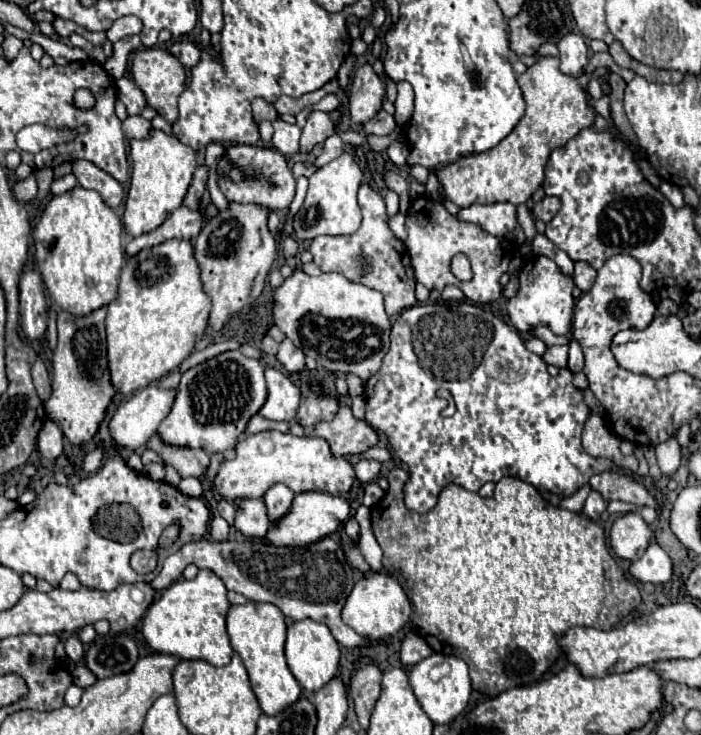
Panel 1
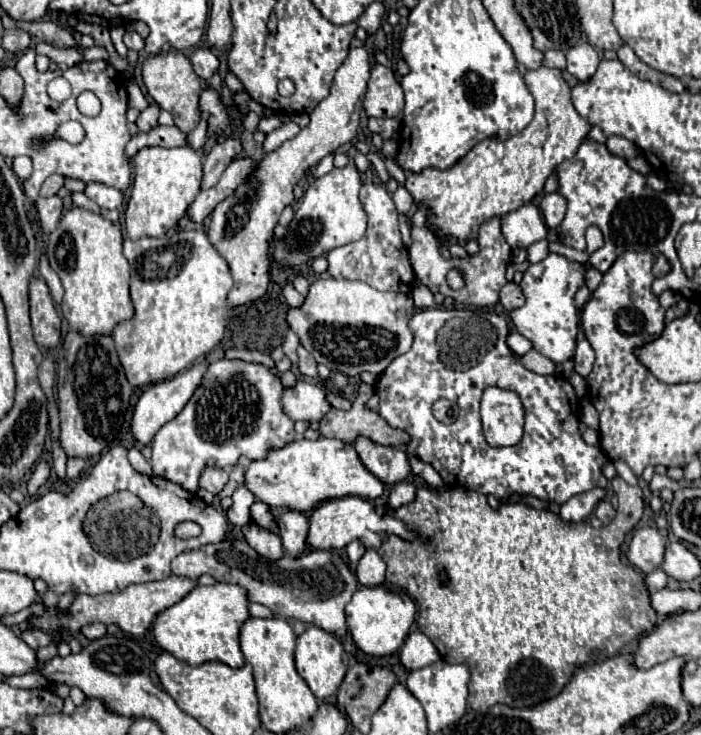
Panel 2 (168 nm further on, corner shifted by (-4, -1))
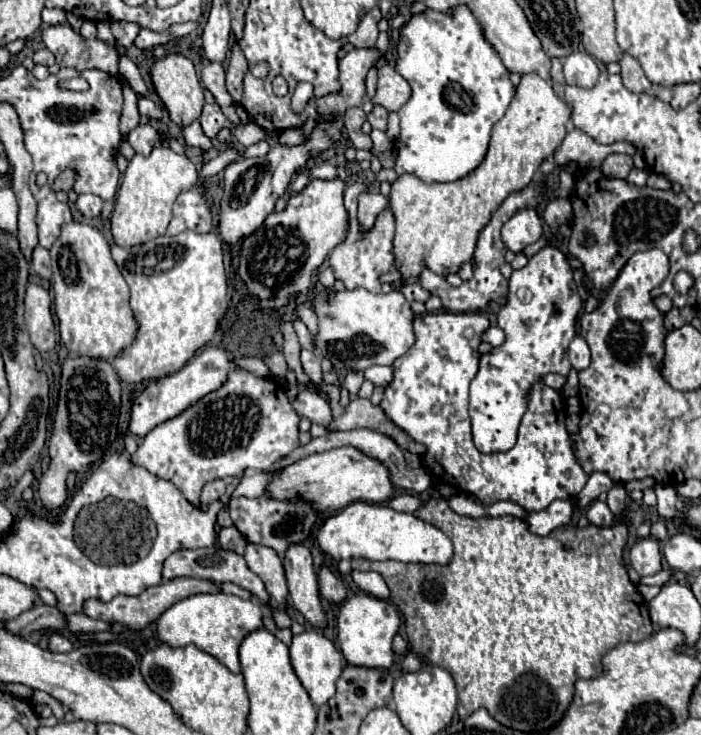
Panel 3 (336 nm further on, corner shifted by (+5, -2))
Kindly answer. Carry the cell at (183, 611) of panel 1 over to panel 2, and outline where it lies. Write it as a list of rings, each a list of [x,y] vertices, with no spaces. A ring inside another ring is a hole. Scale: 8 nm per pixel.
[[[217,582],[215,586],[197,586],[181,602],[163,610],[153,622],[153,634],[159,646],[179,660],[193,666],[219,660],[227,666],[241,668],[245,664],[239,648],[239,630],[249,614],[249,592],[237,584]]]

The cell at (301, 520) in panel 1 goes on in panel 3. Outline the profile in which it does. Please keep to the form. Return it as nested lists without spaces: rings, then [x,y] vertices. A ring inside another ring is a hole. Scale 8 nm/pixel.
[[[354,501],[340,513],[324,519],[318,527],[316,541],[324,553],[332,559],[366,557],[370,561],[402,561],[402,563],[450,563],[452,541],[430,523],[416,519],[410,513],[400,513],[388,505],[370,505]]]

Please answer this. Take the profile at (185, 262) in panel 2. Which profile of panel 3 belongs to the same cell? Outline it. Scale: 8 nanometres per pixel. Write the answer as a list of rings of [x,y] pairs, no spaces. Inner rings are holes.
[[[182,231],[176,237],[160,235],[148,243],[132,247],[120,247],[112,243],[110,249],[112,259],[116,261],[120,273],[124,275],[130,287],[130,307],[138,323],[136,339],[126,349],[122,349],[118,357],[112,359],[118,377],[124,383],[142,383],[146,379],[160,379],[164,375],[176,373],[200,347],[204,347],[214,337],[218,321],[224,317],[228,309],[228,279],[222,263],[224,253],[218,235],[214,231],[210,233]]]

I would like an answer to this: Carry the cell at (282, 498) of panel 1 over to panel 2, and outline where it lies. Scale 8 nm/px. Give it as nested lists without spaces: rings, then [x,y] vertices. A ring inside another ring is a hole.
[[[289,510],[279,516],[279,530],[283,548],[289,552],[291,558],[297,558],[307,552],[307,534],[309,534],[309,522],[301,512]]]

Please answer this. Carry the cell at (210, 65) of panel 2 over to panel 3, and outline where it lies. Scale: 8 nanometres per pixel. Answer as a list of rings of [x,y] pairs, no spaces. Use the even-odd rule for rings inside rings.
[[[204,63],[202,65],[202,73],[200,73],[200,81],[202,85],[214,95],[216,103],[222,107],[224,115],[232,122],[234,126],[240,125],[240,118],[236,112],[236,106],[234,105],[232,97],[228,95],[226,87],[224,87],[224,67],[220,63]]]

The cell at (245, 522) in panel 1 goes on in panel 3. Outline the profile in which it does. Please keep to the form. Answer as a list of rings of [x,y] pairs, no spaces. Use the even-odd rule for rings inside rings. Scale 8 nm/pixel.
[[[248,543],[244,559],[246,559],[248,567],[266,583],[266,589],[270,593],[268,611],[272,613],[276,625],[278,627],[290,627],[292,619],[290,619],[288,609],[286,609],[288,587],[286,587],[282,559],[278,557],[278,553],[272,551],[270,547]]]

